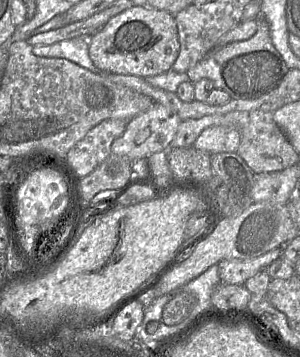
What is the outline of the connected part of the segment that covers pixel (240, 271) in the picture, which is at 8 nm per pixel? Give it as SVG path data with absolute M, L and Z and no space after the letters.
M278 247L252 259L222 260L218 263L221 282L244 285L248 278L254 276L260 269L267 269L282 255L283 247Z

